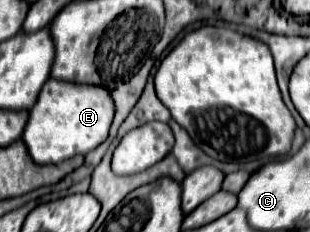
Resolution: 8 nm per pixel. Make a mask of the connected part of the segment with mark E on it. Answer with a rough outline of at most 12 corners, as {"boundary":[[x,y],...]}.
{"boundary":[[51,77],[23,133],[33,161],[61,163],[107,139],[105,87]]}

